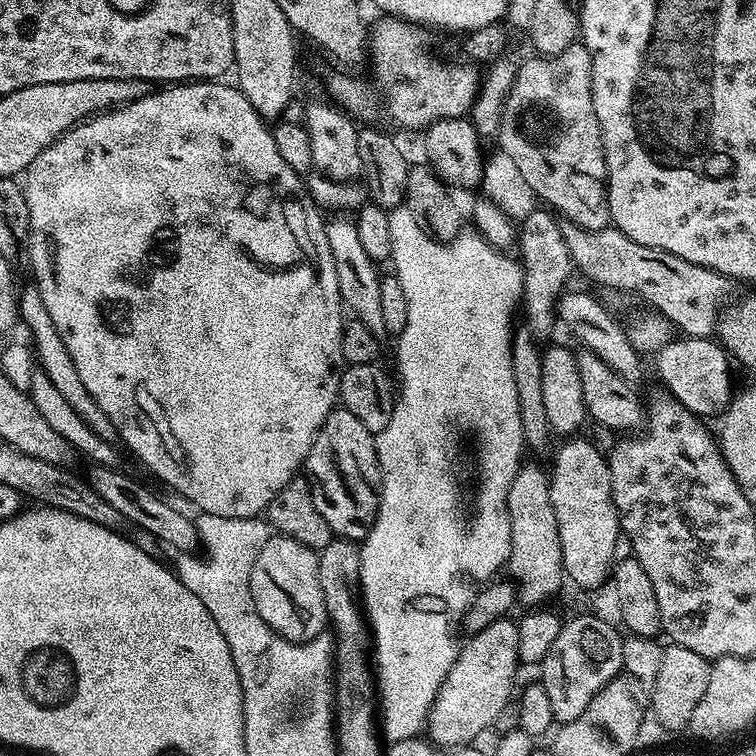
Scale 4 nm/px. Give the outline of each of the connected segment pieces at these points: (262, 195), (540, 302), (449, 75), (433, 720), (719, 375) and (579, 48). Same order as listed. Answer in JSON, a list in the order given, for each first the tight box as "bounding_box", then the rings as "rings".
[{"bounding_box":[22,80,346,518],"rings":[[[202,80],[199,82],[177,82],[159,90],[149,91],[147,96],[138,98],[121,108],[113,108],[85,120],[83,124],[70,129],[62,138],[58,138],[28,168],[22,183],[26,202],[30,206],[30,269],[36,275],[34,286],[42,294],[42,302],[46,302],[46,310],[50,310],[50,318],[54,318],[54,326],[58,326],[58,334],[62,334],[62,342],[66,342],[66,350],[70,350],[70,358],[74,358],[74,367],[78,370],[86,390],[102,406],[102,414],[110,418],[116,428],[119,443],[125,449],[129,448],[158,479],[169,484],[176,492],[181,492],[200,512],[218,514],[222,518],[259,517],[267,509],[269,502],[291,480],[297,479],[298,473],[304,467],[304,459],[310,454],[310,446],[326,418],[337,407],[340,394],[340,374],[345,367],[342,354],[342,330],[346,323],[346,312],[338,294],[338,274],[334,274],[334,254],[330,254],[330,242],[326,242],[326,220],[315,200],[312,199],[301,173],[290,170],[289,164],[278,154],[278,146],[274,146],[272,128],[264,117],[250,106],[250,102],[240,93],[239,87],[231,83]]]},{"bounding_box":[517,208,574,340],"rings":[[[537,208],[532,214],[528,214],[518,226],[517,245],[518,249],[520,248],[521,257],[519,256],[519,259],[521,272],[524,276],[521,284],[522,314],[524,312],[526,316],[525,325],[538,340],[543,340],[549,334],[553,324],[555,326],[559,295],[565,291],[566,282],[571,272],[574,272],[574,265],[566,247],[565,239],[562,237],[560,225],[559,219],[549,209]]]},{"bounding_box":[368,14,482,130],"rings":[[[387,14],[379,17],[381,20],[371,25],[368,51],[370,60],[376,63],[376,80],[380,83],[380,92],[384,95],[384,104],[388,112],[404,128],[420,128],[426,130],[434,122],[446,118],[467,117],[472,110],[472,104],[480,89],[482,79],[481,73],[475,72],[473,65],[468,62],[464,64],[443,64],[435,60],[428,52],[420,52],[428,44],[428,36],[419,24],[412,24],[409,20],[402,20],[398,16]]]},{"bounding_box":[426,618,520,748],"rings":[[[505,618],[498,622],[490,622],[486,630],[471,633],[463,641],[460,653],[456,655],[454,666],[450,668],[446,676],[446,682],[442,684],[442,690],[438,690],[438,698],[428,715],[426,725],[427,739],[433,744],[439,744],[442,748],[463,748],[471,745],[487,728],[495,725],[498,714],[513,699],[512,687],[516,684],[516,668],[520,664],[518,654],[518,623],[515,619]]]},{"bounding_box":[655,336,734,418],"rings":[[[702,336],[672,338],[655,353],[656,372],[668,394],[686,406],[694,415],[709,418],[717,412],[723,413],[734,396],[732,372],[728,369],[730,357],[715,339]]]},{"bounding_box":[499,42,609,230],"rings":[[[577,42],[562,50],[562,54],[536,54],[533,57],[533,60],[517,67],[514,86],[510,86],[510,94],[506,98],[500,119],[499,151],[510,154],[537,201],[543,202],[567,223],[586,230],[609,227],[608,167],[604,161],[604,143],[598,126],[598,114],[594,114],[590,54],[583,43]]]}]

